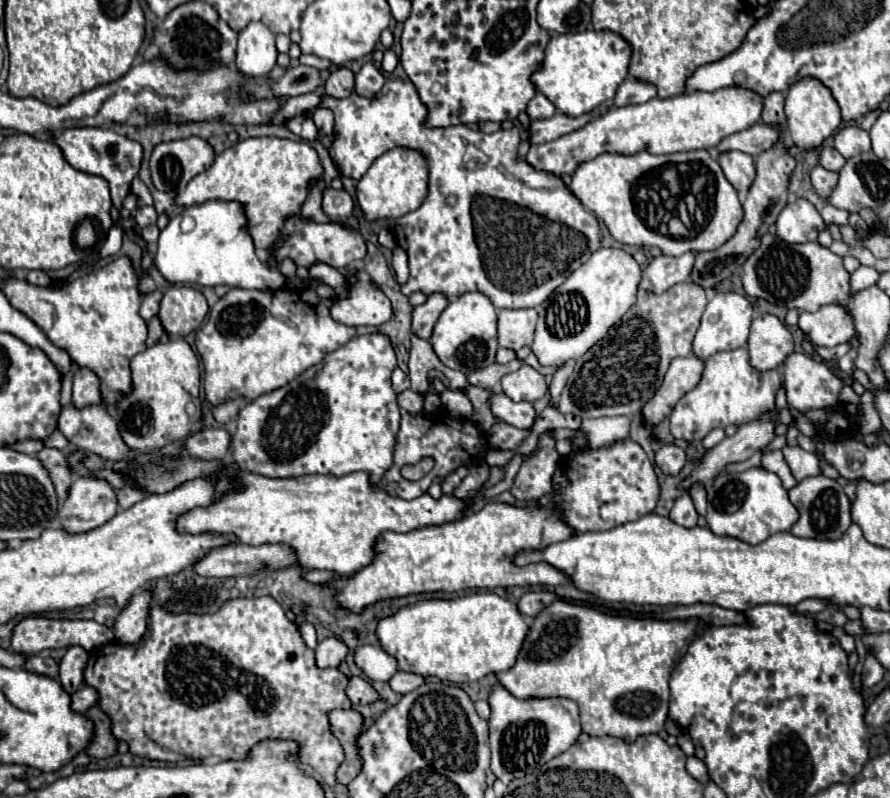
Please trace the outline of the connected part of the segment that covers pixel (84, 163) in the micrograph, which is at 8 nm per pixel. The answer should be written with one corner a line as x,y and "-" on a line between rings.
69,128
57,138
57,146
63,150
65,160
87,174
101,176
109,182
111,186
111,198
113,206
121,212
123,210
123,200
127,198
133,178
139,174
141,160
143,160
143,146
135,140
129,140
127,136
121,136
119,132
111,128

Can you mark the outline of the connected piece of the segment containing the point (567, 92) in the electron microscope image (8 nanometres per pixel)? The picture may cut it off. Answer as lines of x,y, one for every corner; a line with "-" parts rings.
579,32
579,34
553,34
545,58
531,74
537,92
549,98
557,110
577,118
593,112
599,106
611,104
619,84
627,78
631,46
613,32

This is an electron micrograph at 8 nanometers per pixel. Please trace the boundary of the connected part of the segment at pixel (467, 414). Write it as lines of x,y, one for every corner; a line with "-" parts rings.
445,388
439,398
441,398
443,406
445,406
453,416
465,418
465,420
471,420
471,418
473,418
473,404
471,404
471,400
469,400
463,392

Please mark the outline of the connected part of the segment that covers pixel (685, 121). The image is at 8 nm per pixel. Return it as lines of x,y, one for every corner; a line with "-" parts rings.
737,86
715,90
715,92
687,92
673,98
651,98
645,104
609,108
605,114
593,118
583,128
573,130
557,140
531,144
527,162
535,170
543,170
557,178
565,174
573,176
575,170
595,160
599,154
621,154
633,156
637,152
649,154
671,154
683,150
709,150
721,142
721,138
741,132
761,116
763,98
751,90
741,90

